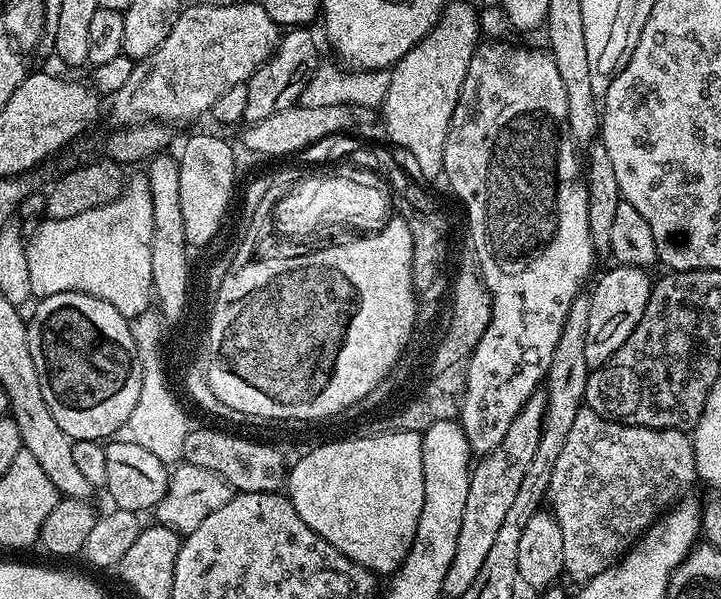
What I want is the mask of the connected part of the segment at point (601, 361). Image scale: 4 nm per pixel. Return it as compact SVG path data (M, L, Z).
M612 266L597 282L596 289L591 289L590 322L586 329L586 366L589 370L602 367L616 353L618 346L634 334L634 326L638 326L646 302L650 302L654 280L648 275L643 268Z

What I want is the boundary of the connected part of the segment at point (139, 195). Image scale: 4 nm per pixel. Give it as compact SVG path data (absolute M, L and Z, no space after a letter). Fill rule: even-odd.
M140 174L127 181L124 191L108 204L88 209L62 221L45 219L40 229L26 240L26 267L30 274L33 297L43 298L63 292L85 292L99 300L110 302L114 310L126 317L142 314L154 300L150 274L150 242L154 234L154 205L147 175Z

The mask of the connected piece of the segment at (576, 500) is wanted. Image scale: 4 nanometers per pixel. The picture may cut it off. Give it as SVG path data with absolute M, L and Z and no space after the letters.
M586 406L580 408L574 423L570 425L570 434L566 434L566 446L562 446L558 458L552 461L546 493L547 507L562 530L567 579L583 582L602 574L602 570L616 563L697 480L694 446L687 431L619 424L594 414L594 410Z

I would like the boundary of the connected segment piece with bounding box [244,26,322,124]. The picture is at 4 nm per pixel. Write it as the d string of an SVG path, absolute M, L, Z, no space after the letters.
M292 26L280 37L276 51L248 80L246 90L246 114L244 120L248 124L262 122L262 118L270 118L270 114L278 114L278 110L293 107L299 101L303 88L310 82L316 69L322 63L320 52L316 49L316 40L304 26Z

